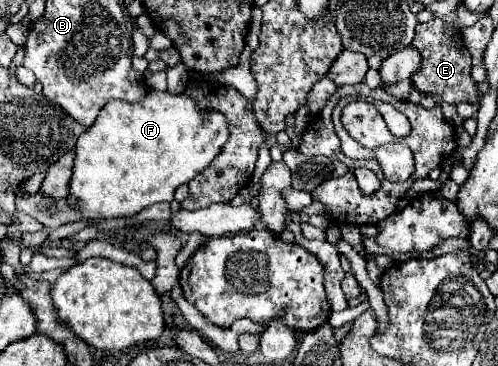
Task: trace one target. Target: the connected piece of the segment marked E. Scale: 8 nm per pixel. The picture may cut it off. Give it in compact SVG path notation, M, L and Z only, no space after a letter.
M432 18L426 24L418 24L416 26L416 36L412 40L412 46L418 48L420 54L422 54L422 66L412 76L412 82L414 82L414 86L420 92L438 94L448 104L460 104L460 102L474 104L474 102L478 102L482 98L482 92L478 90L476 82L470 76L468 50L462 44L462 38L458 38L458 40L448 38L446 28L444 28L444 20Z

